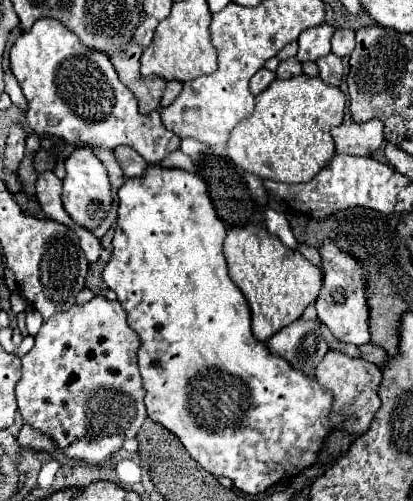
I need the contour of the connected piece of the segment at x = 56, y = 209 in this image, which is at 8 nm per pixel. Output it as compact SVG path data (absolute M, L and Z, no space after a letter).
M54 174L38 176L38 180L36 180L36 198L38 198L42 210L52 220L62 222L62 224L68 224L68 226L74 228L72 218L62 208L62 198L60 196L62 196L62 182Z

